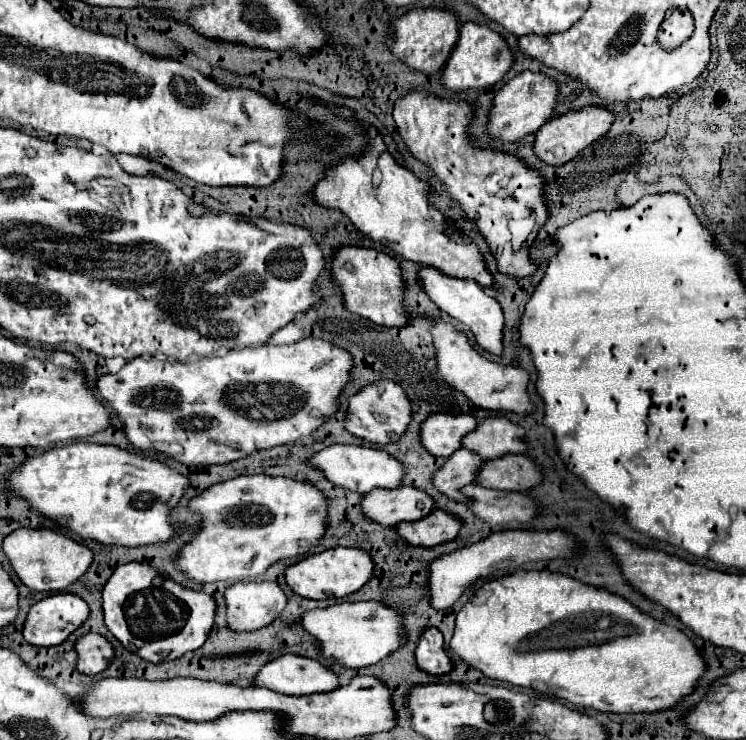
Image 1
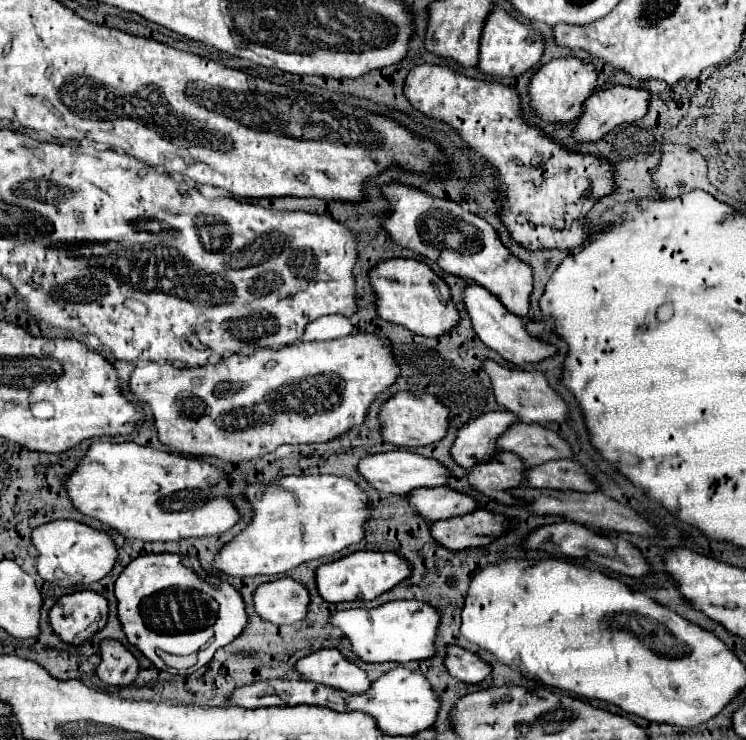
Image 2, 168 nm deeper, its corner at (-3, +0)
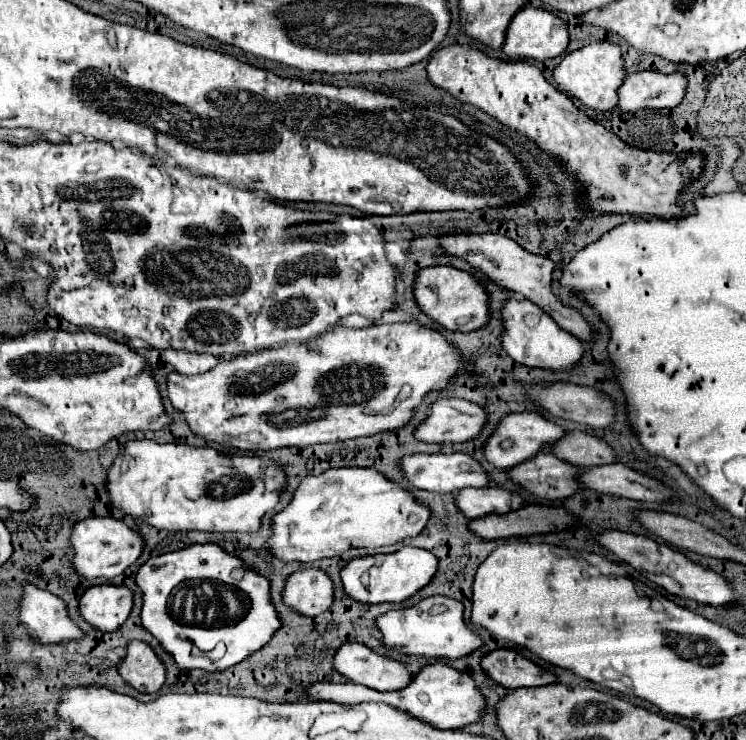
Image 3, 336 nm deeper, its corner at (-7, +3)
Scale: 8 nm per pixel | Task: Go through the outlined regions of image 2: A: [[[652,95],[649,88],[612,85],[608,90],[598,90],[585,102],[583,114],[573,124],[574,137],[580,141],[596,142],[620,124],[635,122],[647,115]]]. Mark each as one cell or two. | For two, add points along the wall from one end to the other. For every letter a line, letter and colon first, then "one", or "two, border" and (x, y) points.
A: one

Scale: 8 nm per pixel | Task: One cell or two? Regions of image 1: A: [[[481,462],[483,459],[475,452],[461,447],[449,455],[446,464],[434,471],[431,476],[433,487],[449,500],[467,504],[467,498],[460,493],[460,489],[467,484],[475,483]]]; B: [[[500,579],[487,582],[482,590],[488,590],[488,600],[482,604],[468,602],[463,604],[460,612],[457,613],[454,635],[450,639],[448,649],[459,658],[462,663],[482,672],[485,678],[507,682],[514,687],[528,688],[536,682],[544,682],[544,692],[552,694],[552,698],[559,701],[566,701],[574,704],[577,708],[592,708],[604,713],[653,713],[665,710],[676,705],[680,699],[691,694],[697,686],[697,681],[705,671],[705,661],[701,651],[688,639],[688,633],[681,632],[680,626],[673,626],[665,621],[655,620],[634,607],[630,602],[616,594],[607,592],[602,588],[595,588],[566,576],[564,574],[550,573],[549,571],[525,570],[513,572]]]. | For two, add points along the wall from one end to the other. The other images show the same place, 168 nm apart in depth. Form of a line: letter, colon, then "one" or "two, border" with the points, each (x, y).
A: one
B: one

